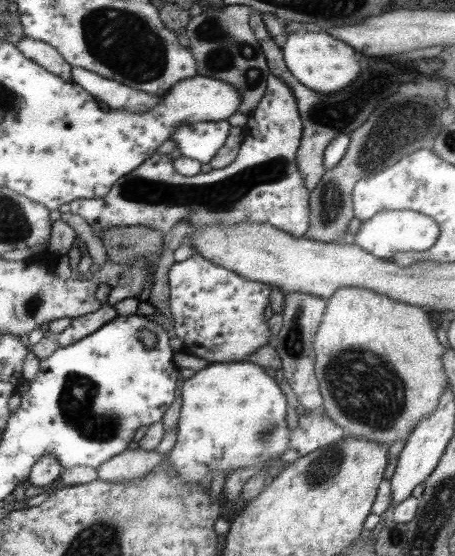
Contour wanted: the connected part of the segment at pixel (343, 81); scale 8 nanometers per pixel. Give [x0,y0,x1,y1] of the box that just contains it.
[281,28,361,95]

